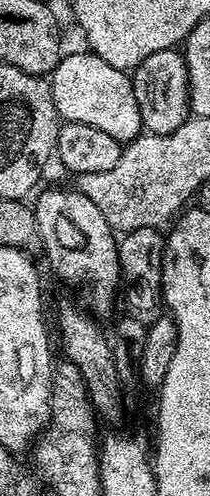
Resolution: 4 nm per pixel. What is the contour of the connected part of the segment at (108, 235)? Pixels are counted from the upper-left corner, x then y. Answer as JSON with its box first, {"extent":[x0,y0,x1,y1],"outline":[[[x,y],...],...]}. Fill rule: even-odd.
{"extent":[34,187,121,317],"outline":[[[51,187],[48,191],[42,191],[38,192],[38,195],[40,194],[39,203],[34,208],[38,242],[40,244],[43,242],[44,253],[52,259],[52,269],[67,282],[76,283],[83,290],[84,301],[82,300],[82,302],[96,316],[104,317],[103,315],[107,315],[111,311],[111,299],[107,296],[107,283],[116,282],[118,284],[121,279],[116,232],[109,225],[109,221],[105,221],[105,213],[101,213],[101,209],[97,209],[97,205],[93,205],[93,201],[89,201],[89,197],[85,197],[85,193],[72,188],[70,191],[67,187]]]}

